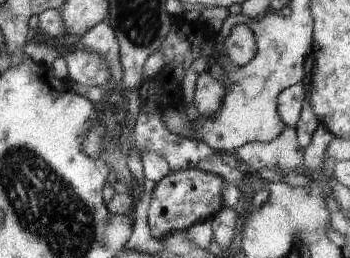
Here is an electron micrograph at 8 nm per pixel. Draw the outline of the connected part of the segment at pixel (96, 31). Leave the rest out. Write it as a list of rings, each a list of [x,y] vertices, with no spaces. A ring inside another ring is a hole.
[[[109,22],[98,23],[82,36],[79,42],[73,46],[97,53],[98,56],[101,56],[106,61],[113,79],[117,83],[122,81],[123,70],[119,59],[118,39]]]

